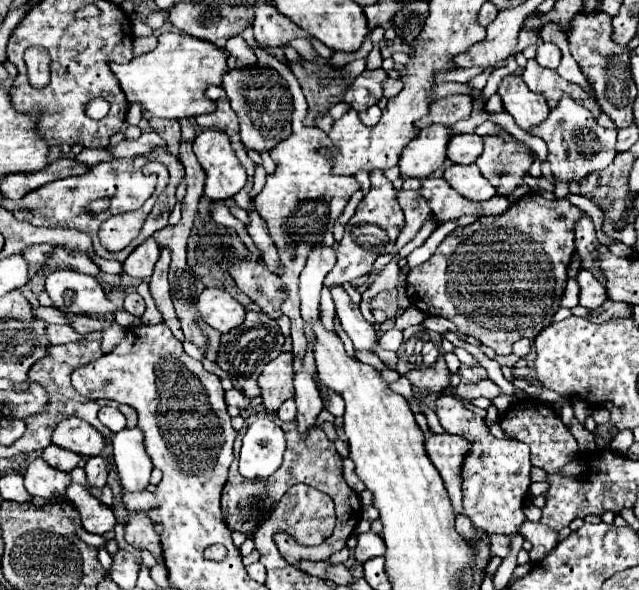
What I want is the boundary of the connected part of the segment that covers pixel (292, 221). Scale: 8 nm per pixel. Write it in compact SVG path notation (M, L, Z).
M250 47L257 57L260 68L276 70L290 85L292 97L294 97L294 113L292 113L292 123L294 131L288 139L278 143L272 151L270 157L276 163L276 171L268 175L264 189L254 197L256 211L260 217L268 223L268 233L278 249L280 255L280 269L282 269L282 283L288 293L288 299L282 303L282 313L286 313L292 321L292 353L294 353L294 369L300 367L298 361L302 361L302 355L306 353L306 339L304 339L304 323L300 317L300 301L298 301L298 275L308 259L308 253L316 247L334 247L336 239L332 235L334 221L342 213L346 201L360 189L360 183L354 177L340 177L330 171L330 161L318 151L322 143L326 143L326 133L318 127L306 127L304 117L306 117L306 99L302 95L300 83L294 77L289 67L278 61L274 56L265 50L257 47Z

